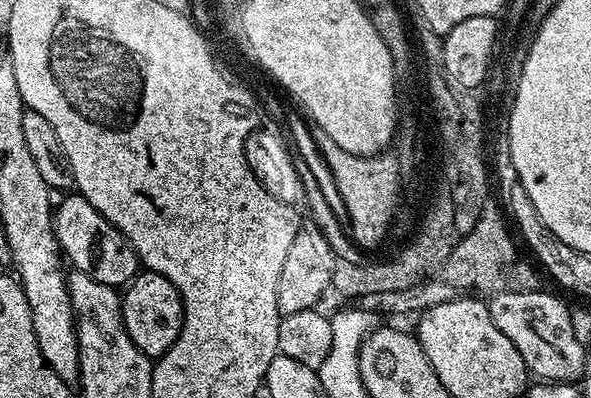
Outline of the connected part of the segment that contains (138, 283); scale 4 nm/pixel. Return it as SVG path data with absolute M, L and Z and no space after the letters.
M143 269L127 284L121 298L125 329L133 345L148 357L164 355L178 341L183 328L183 299L173 281L161 273Z

